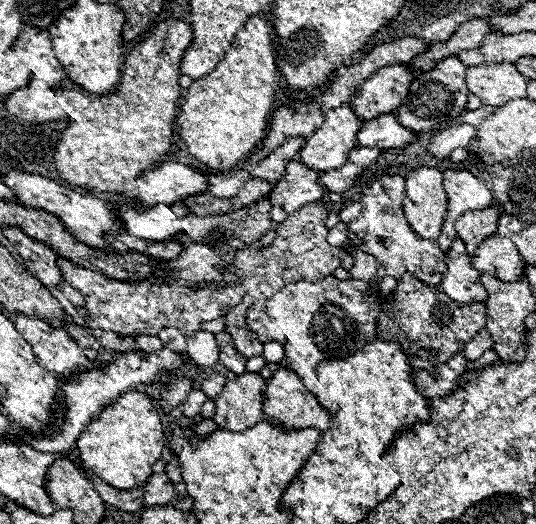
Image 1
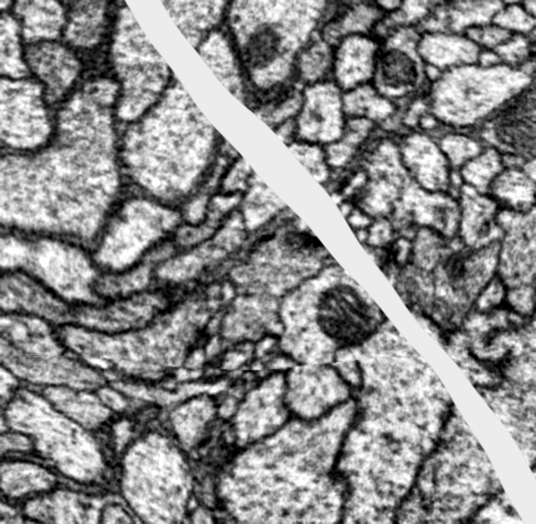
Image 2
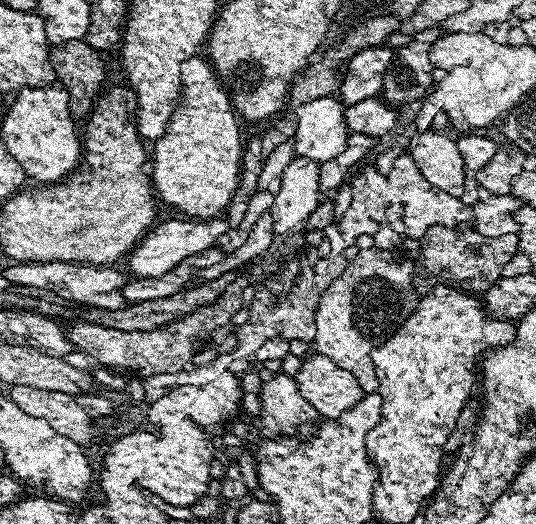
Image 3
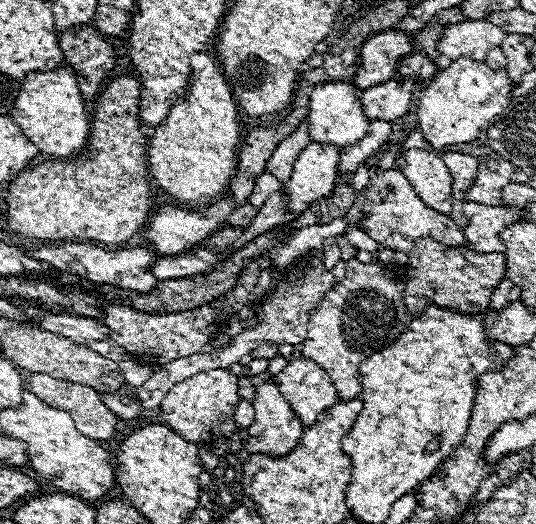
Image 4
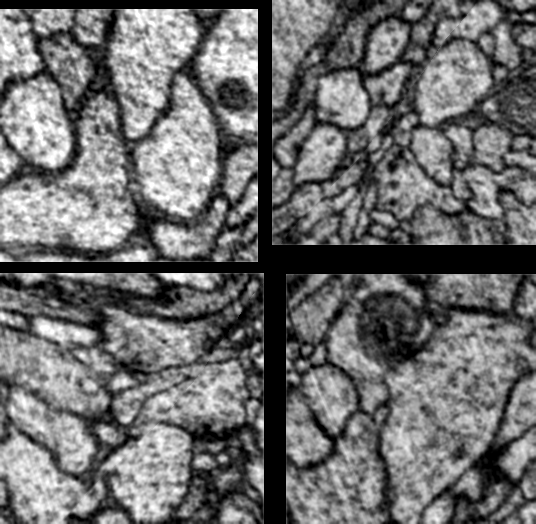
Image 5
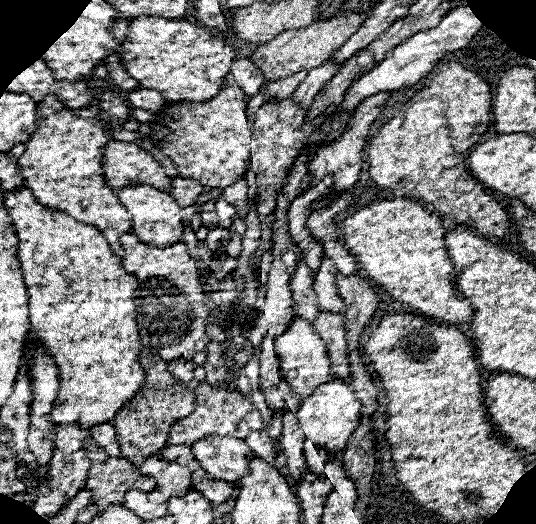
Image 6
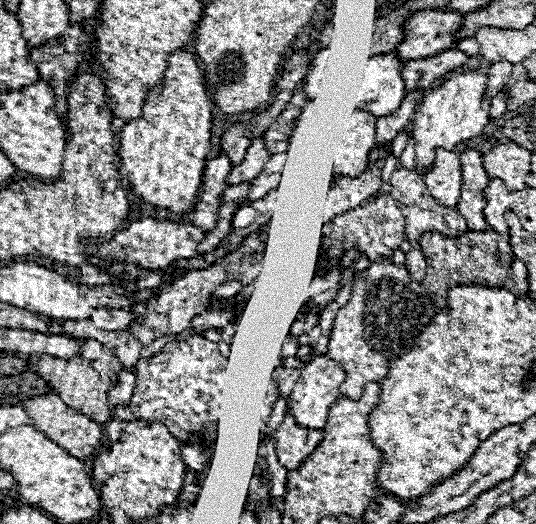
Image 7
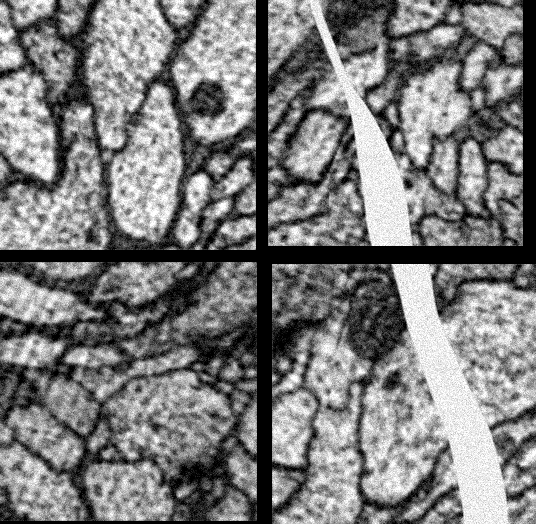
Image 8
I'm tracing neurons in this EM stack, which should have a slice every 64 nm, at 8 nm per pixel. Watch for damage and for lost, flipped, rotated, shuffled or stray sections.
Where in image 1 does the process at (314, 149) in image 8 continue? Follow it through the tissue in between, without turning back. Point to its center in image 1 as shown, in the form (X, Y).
(298, 188)

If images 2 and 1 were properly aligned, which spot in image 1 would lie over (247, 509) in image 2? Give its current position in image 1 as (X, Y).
(208, 493)

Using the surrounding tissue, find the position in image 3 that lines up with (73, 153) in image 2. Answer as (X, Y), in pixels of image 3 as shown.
(103, 179)

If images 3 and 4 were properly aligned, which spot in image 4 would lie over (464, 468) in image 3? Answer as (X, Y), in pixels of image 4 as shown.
(438, 476)

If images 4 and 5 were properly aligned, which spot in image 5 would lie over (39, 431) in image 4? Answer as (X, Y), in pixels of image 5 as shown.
(16, 467)

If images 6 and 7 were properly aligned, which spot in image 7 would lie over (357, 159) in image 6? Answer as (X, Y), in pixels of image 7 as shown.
(122, 233)

